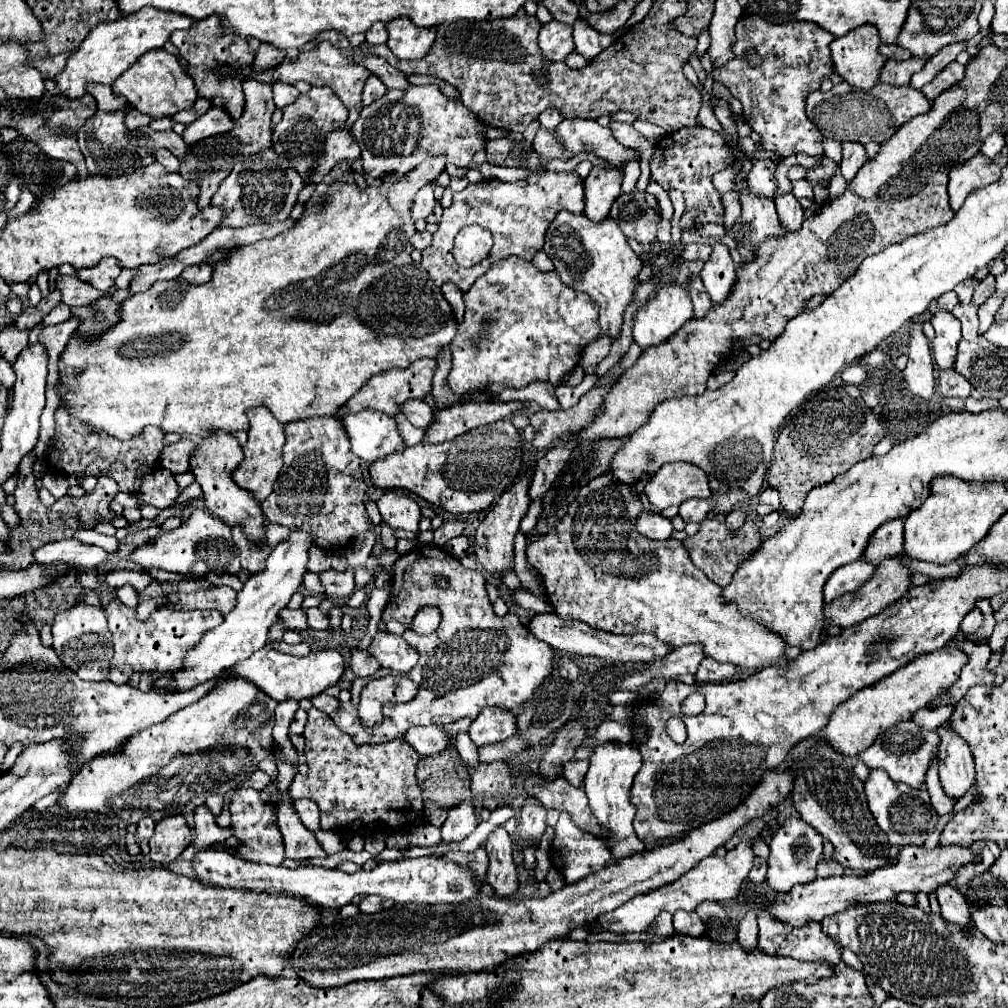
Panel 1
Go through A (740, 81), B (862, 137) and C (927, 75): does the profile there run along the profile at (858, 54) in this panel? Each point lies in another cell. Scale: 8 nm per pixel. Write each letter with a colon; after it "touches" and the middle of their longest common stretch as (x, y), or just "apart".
A: touches (831, 55)
B: touches (858, 88)
C: apart

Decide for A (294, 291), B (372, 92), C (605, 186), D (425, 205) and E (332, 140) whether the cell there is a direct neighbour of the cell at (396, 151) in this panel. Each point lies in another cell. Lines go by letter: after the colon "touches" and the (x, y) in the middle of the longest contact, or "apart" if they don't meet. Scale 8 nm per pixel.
A: touches (417, 165)
B: touches (376, 100)
C: apart
D: apart
E: touches (355, 140)

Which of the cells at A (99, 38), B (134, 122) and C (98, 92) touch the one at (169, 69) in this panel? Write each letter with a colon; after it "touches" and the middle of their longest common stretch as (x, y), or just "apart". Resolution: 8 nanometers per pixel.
A: touches (133, 63)
B: touches (140, 111)
C: touches (120, 94)

